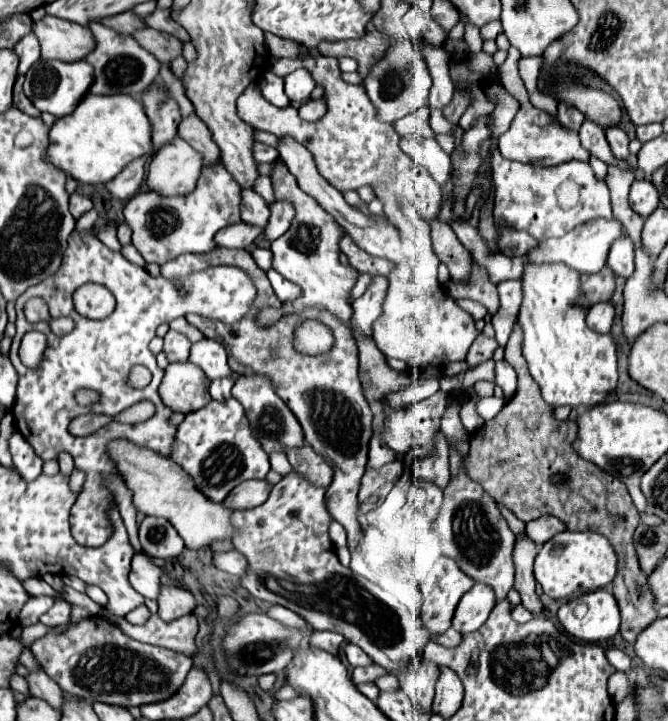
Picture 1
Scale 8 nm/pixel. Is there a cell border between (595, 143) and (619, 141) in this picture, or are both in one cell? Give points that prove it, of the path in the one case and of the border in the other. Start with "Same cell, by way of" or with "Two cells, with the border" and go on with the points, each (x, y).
Two cells, with the border (605, 130), (606, 138), (608, 139), (611, 151), (615, 154), (615, 157), (618, 157), (619, 159), (633, 161)

